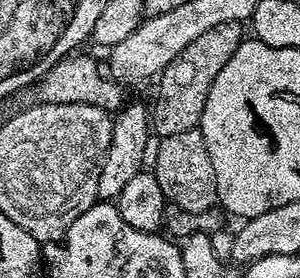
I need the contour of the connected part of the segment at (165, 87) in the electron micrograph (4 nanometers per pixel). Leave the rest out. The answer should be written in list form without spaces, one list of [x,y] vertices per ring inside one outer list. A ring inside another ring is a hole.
[[[239,22],[220,23],[210,31],[192,39],[172,63],[163,69],[157,78],[158,98],[152,105],[152,129],[158,137],[178,135],[180,131],[197,129],[201,126],[204,115],[204,103],[208,99],[208,91],[212,91],[212,83],[220,71],[224,71],[224,63],[232,59],[232,55],[241,47],[244,40],[243,26]]]

